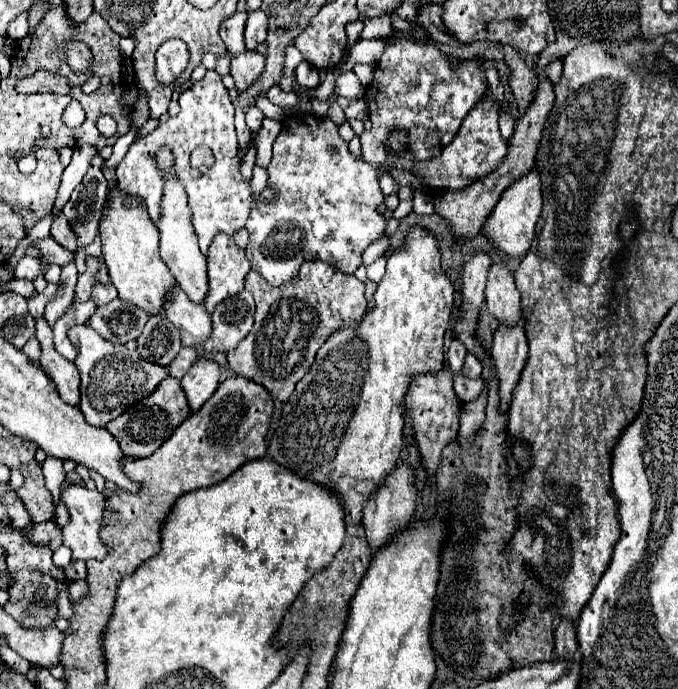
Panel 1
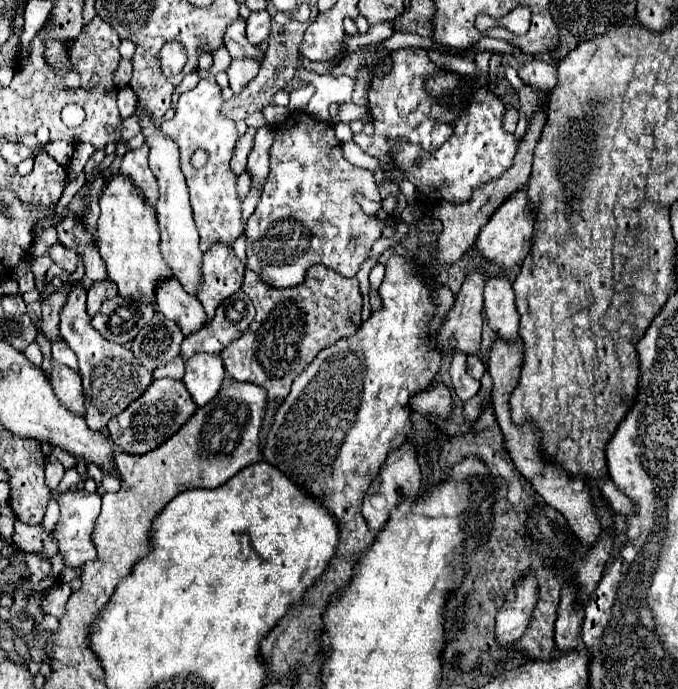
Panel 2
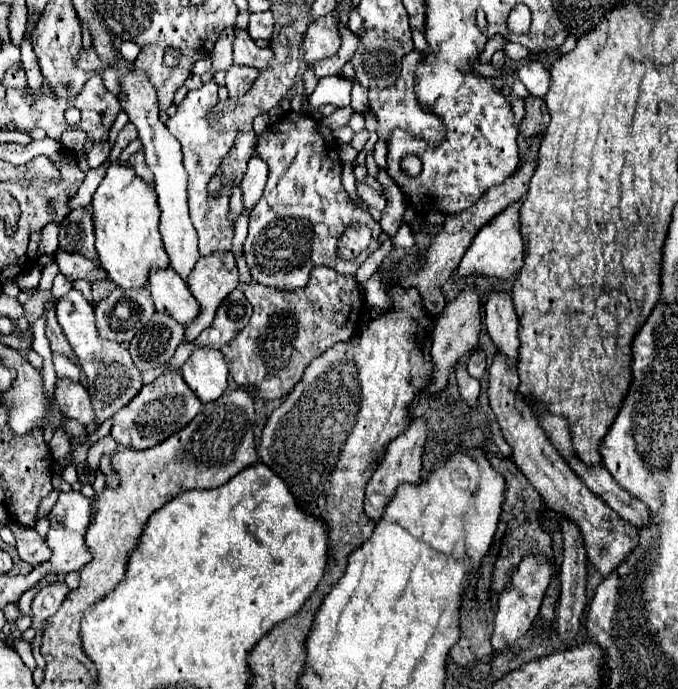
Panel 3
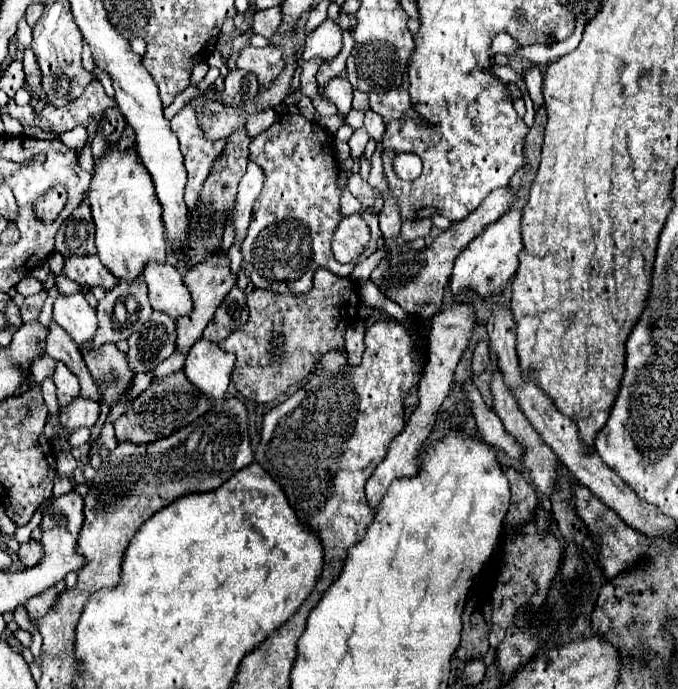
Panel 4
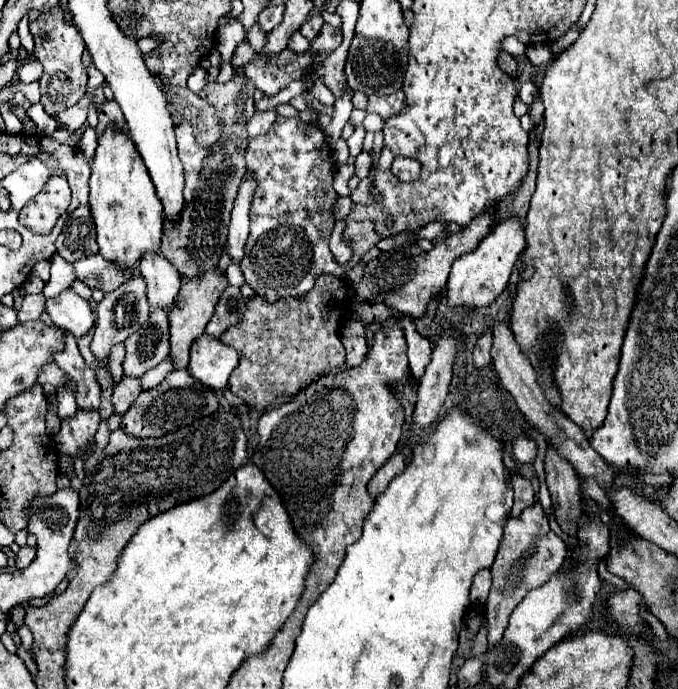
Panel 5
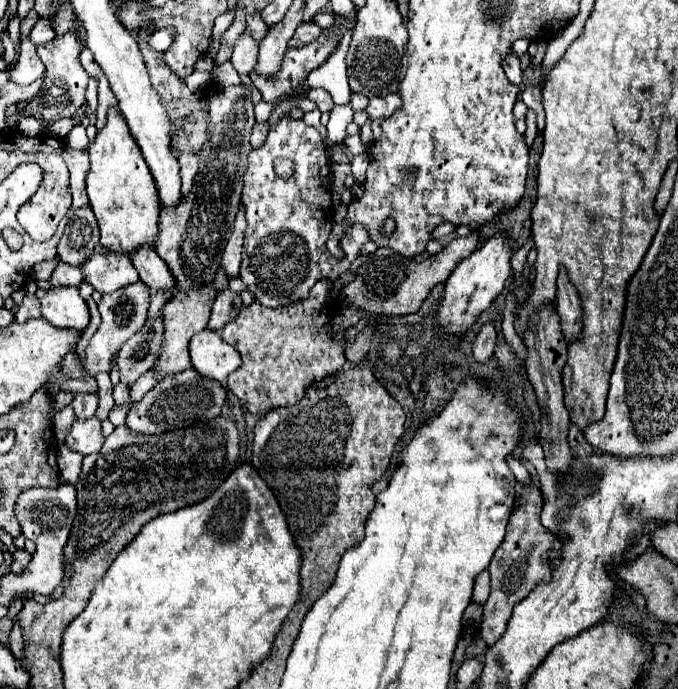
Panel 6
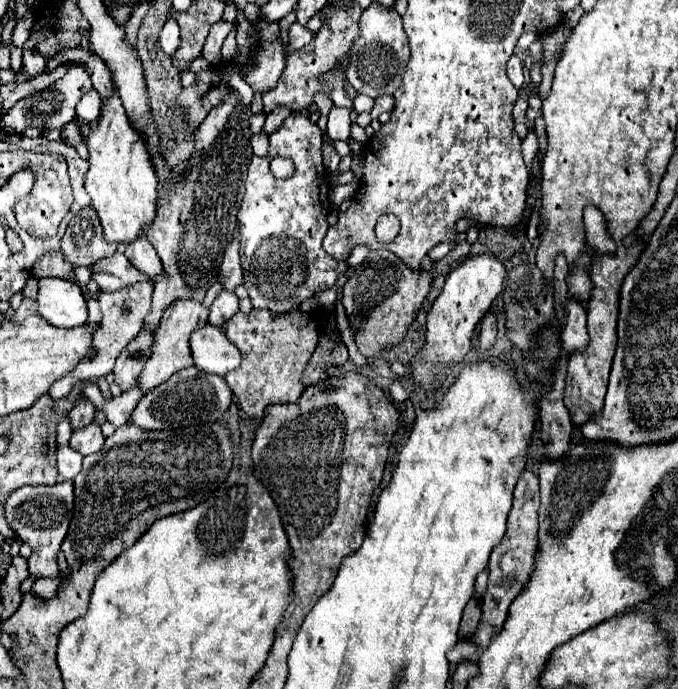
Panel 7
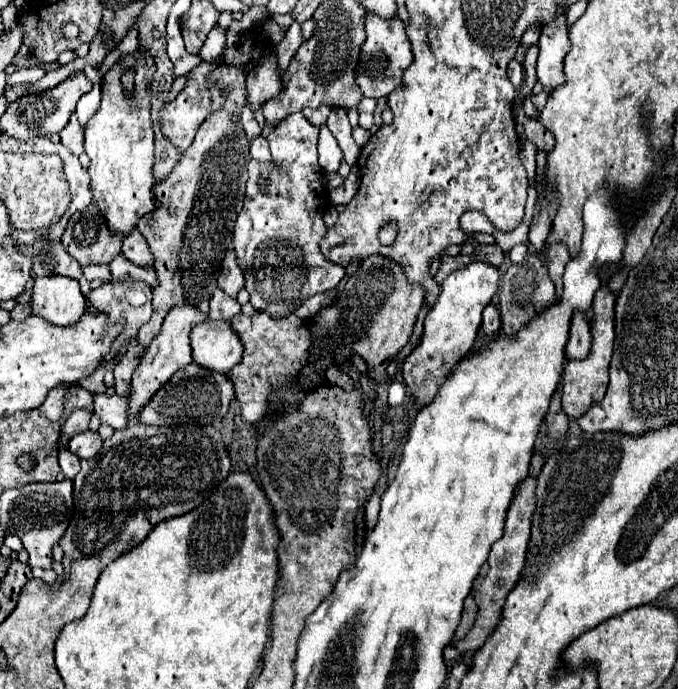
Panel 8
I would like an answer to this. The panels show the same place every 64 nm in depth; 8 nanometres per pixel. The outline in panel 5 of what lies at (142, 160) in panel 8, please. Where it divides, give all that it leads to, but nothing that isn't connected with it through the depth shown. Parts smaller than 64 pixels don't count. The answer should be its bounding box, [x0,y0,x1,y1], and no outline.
[90,126,164,270]

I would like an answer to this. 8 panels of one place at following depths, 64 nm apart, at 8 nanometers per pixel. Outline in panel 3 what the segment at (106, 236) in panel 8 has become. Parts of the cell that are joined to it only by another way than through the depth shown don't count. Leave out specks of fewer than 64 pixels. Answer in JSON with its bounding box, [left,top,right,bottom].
[60,208,98,262]

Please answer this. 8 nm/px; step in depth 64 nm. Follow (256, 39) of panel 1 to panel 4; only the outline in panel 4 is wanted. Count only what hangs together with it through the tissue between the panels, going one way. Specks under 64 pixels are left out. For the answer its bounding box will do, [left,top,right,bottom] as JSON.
[252,6,282,40]

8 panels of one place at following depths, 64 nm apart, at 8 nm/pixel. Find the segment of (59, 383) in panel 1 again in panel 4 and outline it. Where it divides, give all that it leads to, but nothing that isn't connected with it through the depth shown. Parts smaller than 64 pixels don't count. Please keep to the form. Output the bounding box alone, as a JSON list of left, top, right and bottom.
[60,396,100,432]

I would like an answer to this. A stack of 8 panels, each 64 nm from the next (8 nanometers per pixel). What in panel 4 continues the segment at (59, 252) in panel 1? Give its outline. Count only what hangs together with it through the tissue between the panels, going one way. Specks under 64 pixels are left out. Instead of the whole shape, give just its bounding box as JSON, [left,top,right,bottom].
[62,256,116,288]

